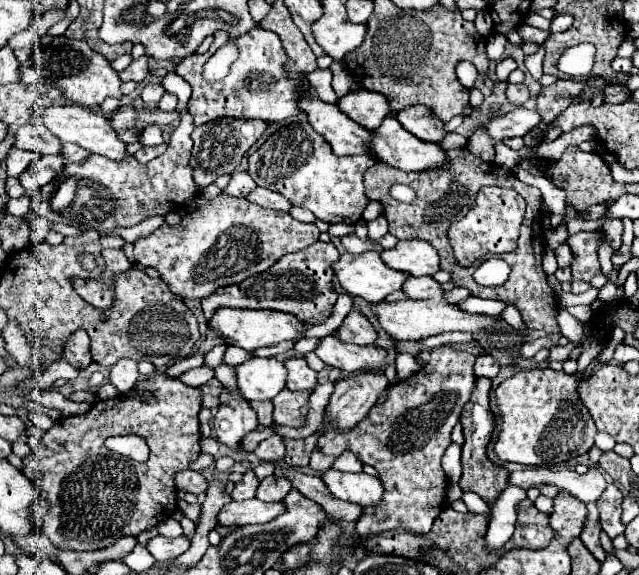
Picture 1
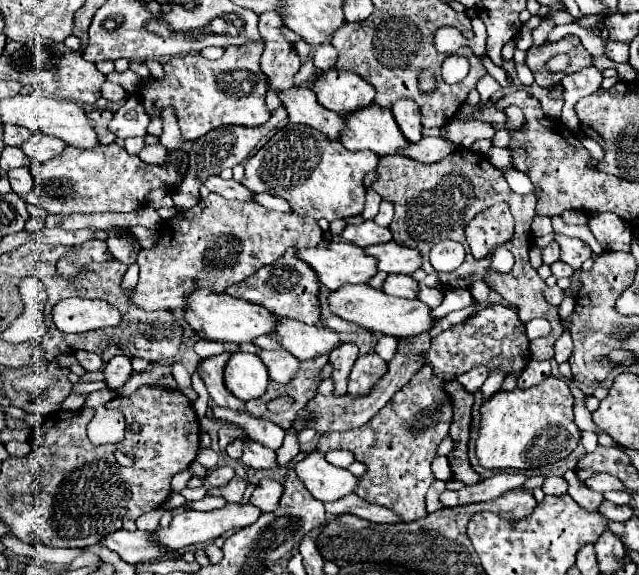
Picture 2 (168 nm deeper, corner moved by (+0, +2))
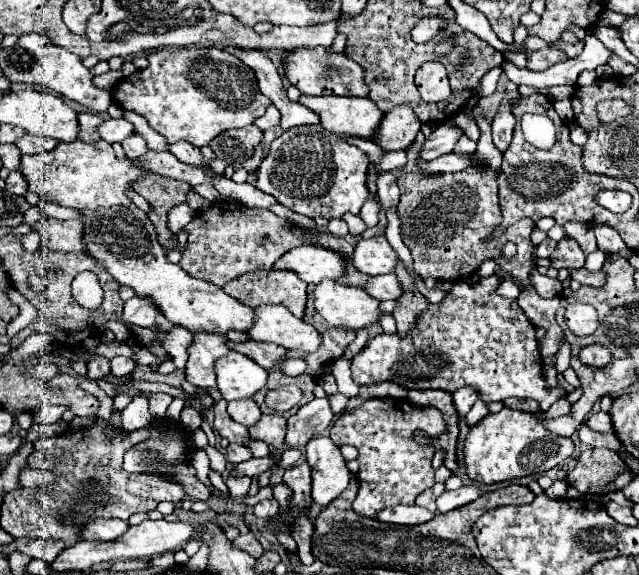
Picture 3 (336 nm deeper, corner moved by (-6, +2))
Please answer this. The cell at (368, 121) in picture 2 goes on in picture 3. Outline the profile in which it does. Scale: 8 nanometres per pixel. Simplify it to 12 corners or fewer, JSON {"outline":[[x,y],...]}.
{"outline":[[299,96],[337,136],[371,140],[383,112],[369,98]]}

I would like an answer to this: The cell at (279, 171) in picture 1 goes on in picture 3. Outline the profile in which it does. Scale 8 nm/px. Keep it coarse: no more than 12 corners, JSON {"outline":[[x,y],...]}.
{"outline":[[323,126],[271,144],[255,186],[327,220],[367,202],[369,156]]}

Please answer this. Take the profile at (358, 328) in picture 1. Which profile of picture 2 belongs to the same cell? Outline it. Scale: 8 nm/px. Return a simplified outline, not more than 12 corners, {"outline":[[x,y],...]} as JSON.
{"outline":[[355,342],[329,354],[335,392],[347,390],[347,376],[359,356]]}

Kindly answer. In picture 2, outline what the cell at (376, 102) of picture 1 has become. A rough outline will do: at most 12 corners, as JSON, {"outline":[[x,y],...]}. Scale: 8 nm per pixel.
{"outline":[[325,70],[311,90],[325,108],[349,116],[375,100],[355,72]]}

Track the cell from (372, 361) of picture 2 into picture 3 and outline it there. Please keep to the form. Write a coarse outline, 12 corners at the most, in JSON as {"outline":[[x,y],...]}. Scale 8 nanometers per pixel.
{"outline":[[501,278],[457,282],[407,336],[351,360],[359,386],[537,400],[535,326]]}

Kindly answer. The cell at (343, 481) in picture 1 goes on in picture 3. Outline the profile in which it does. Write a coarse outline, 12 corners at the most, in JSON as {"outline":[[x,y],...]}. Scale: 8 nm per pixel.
{"outline":[[327,436],[311,438],[311,498],[327,506],[349,484],[345,458]]}

